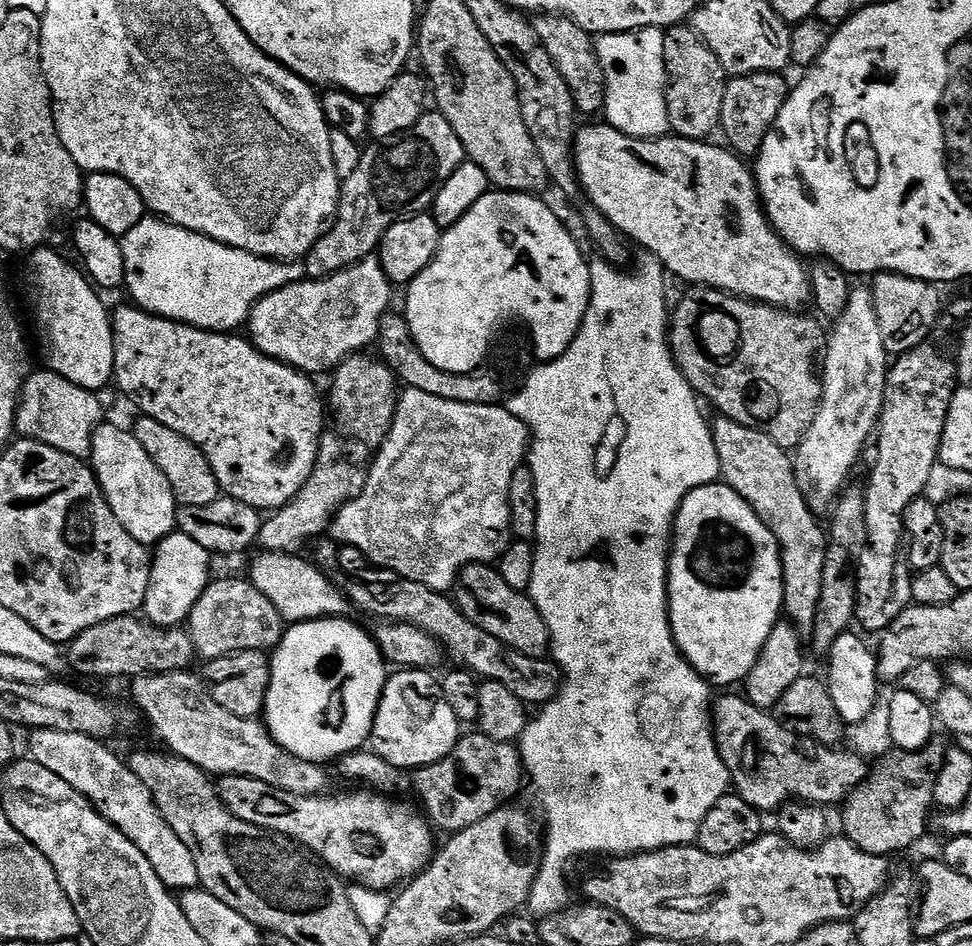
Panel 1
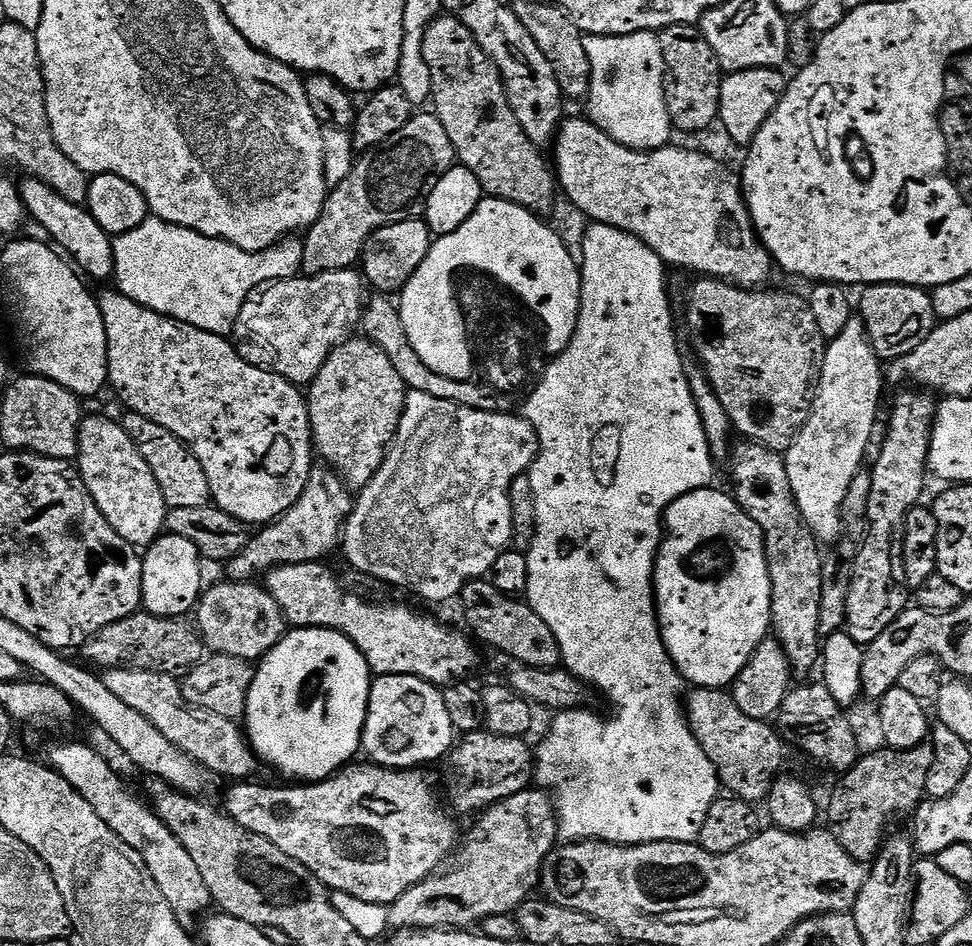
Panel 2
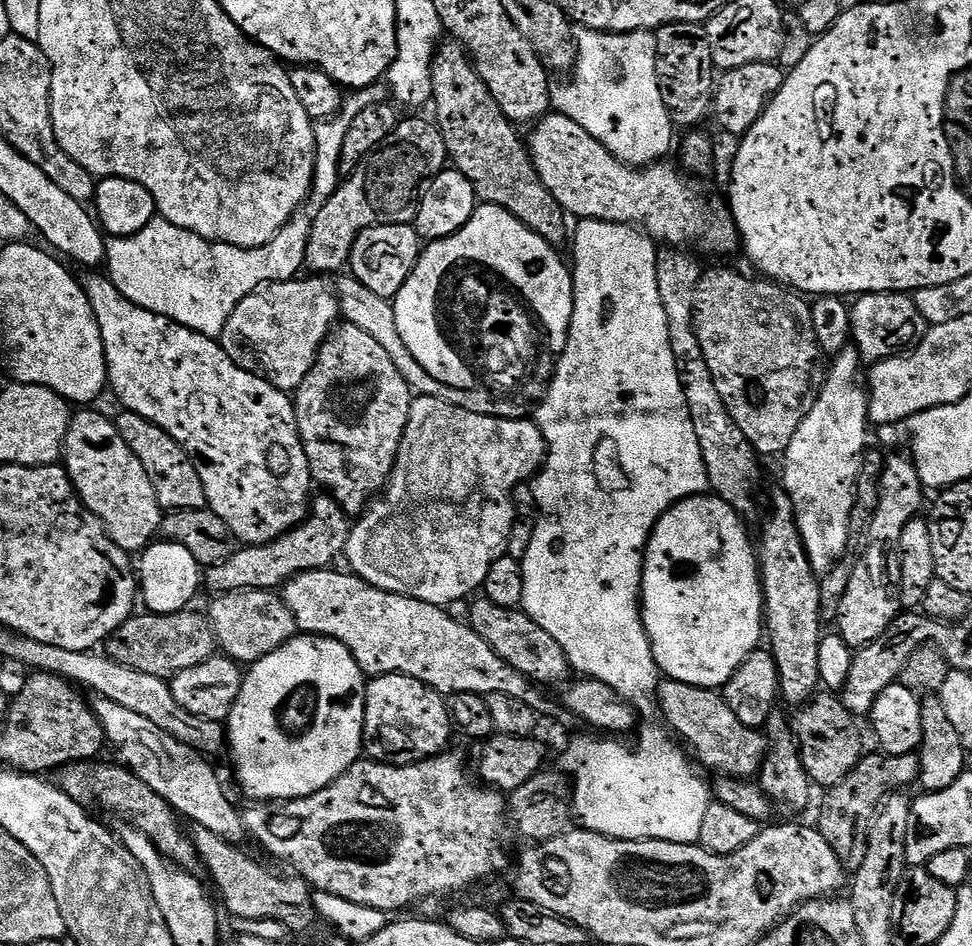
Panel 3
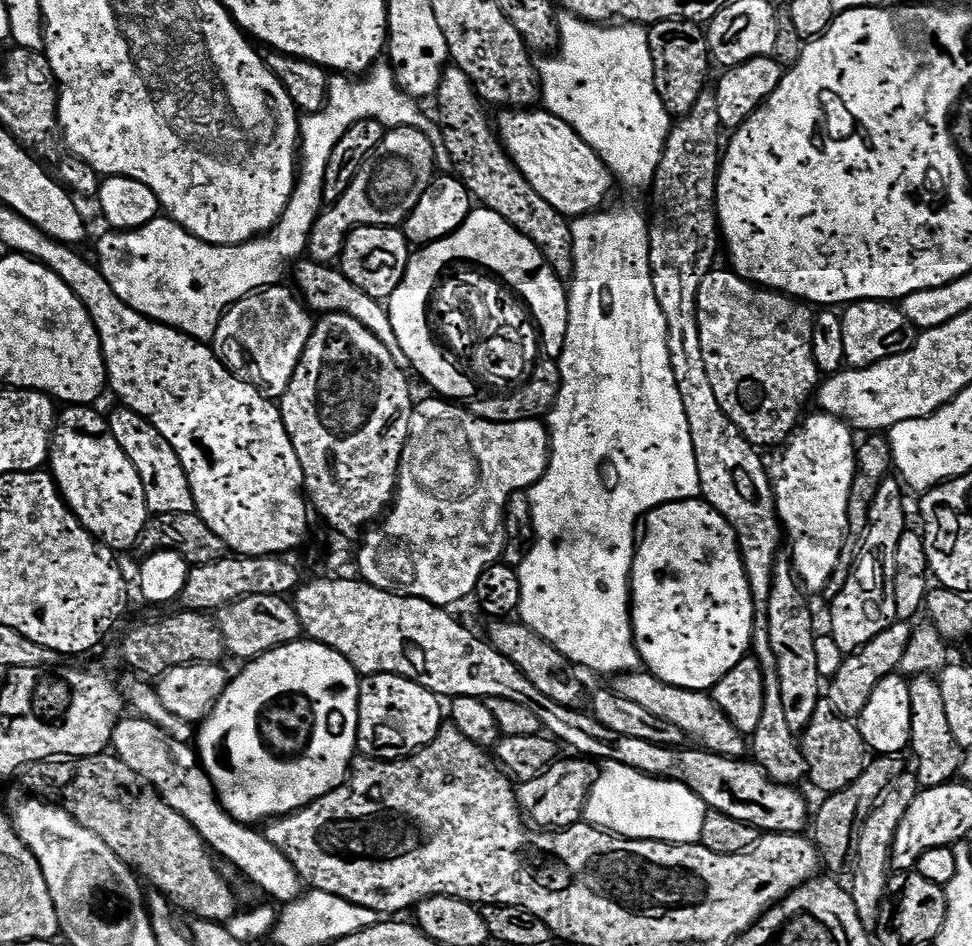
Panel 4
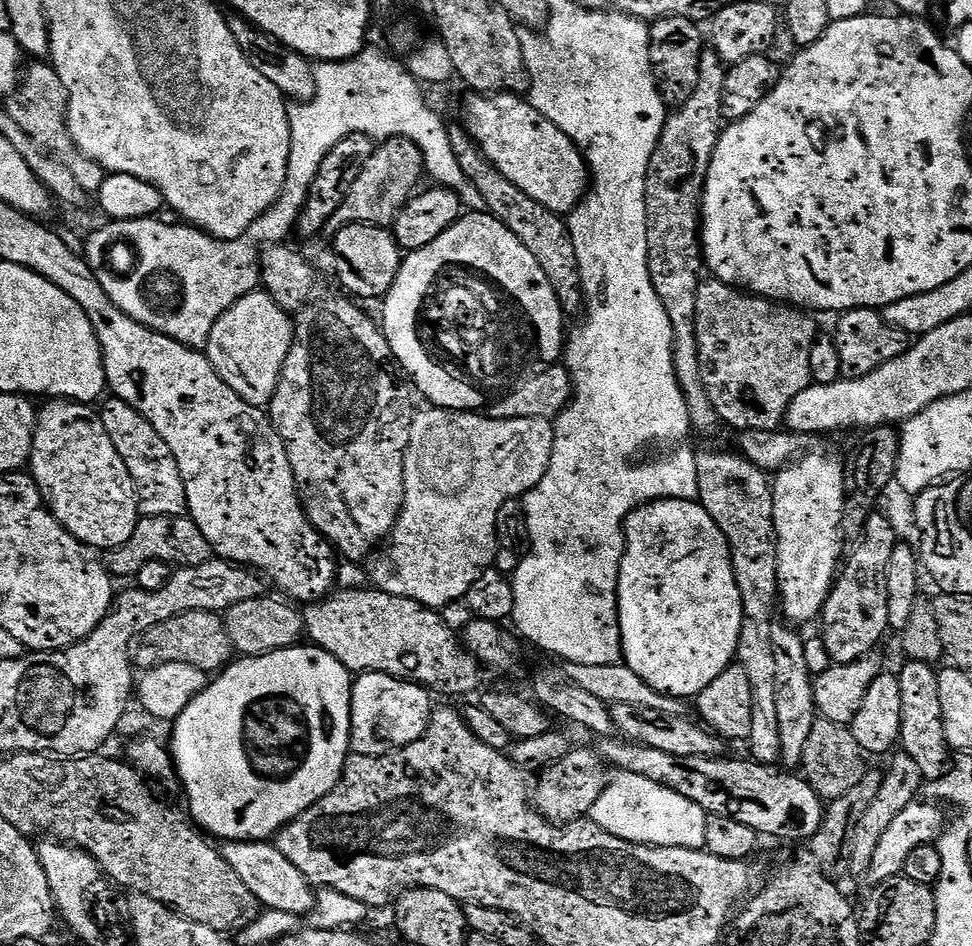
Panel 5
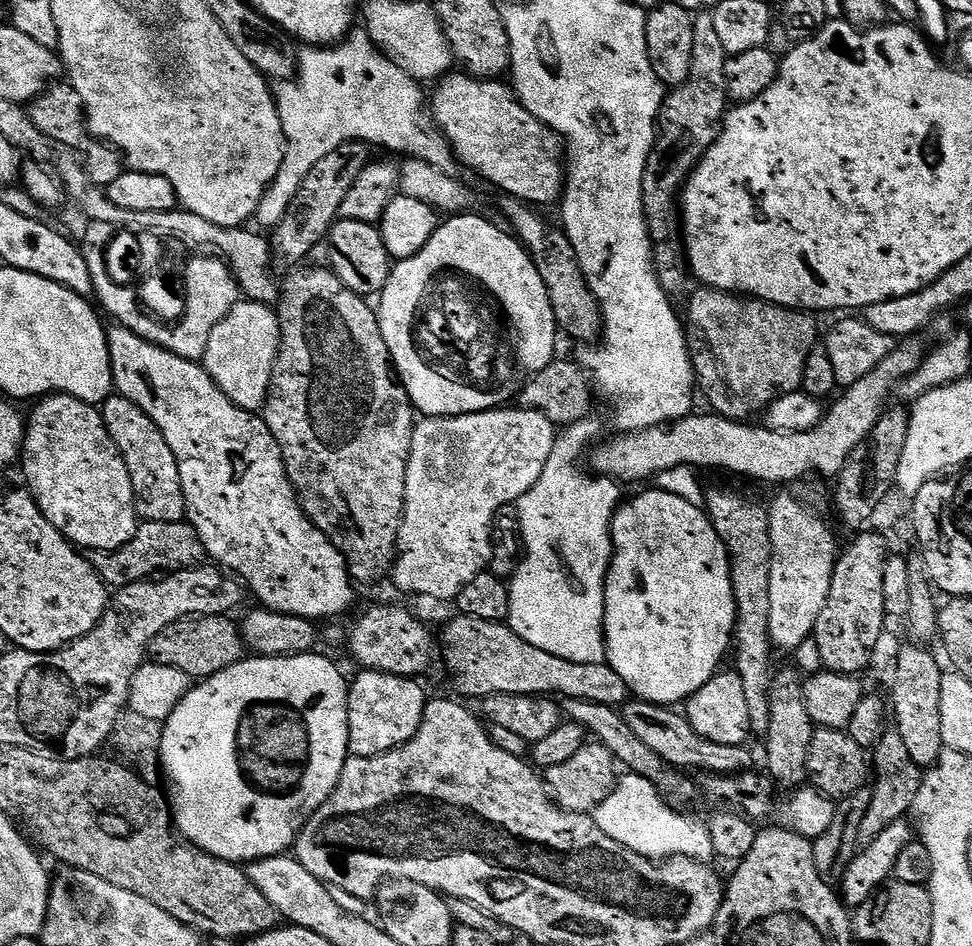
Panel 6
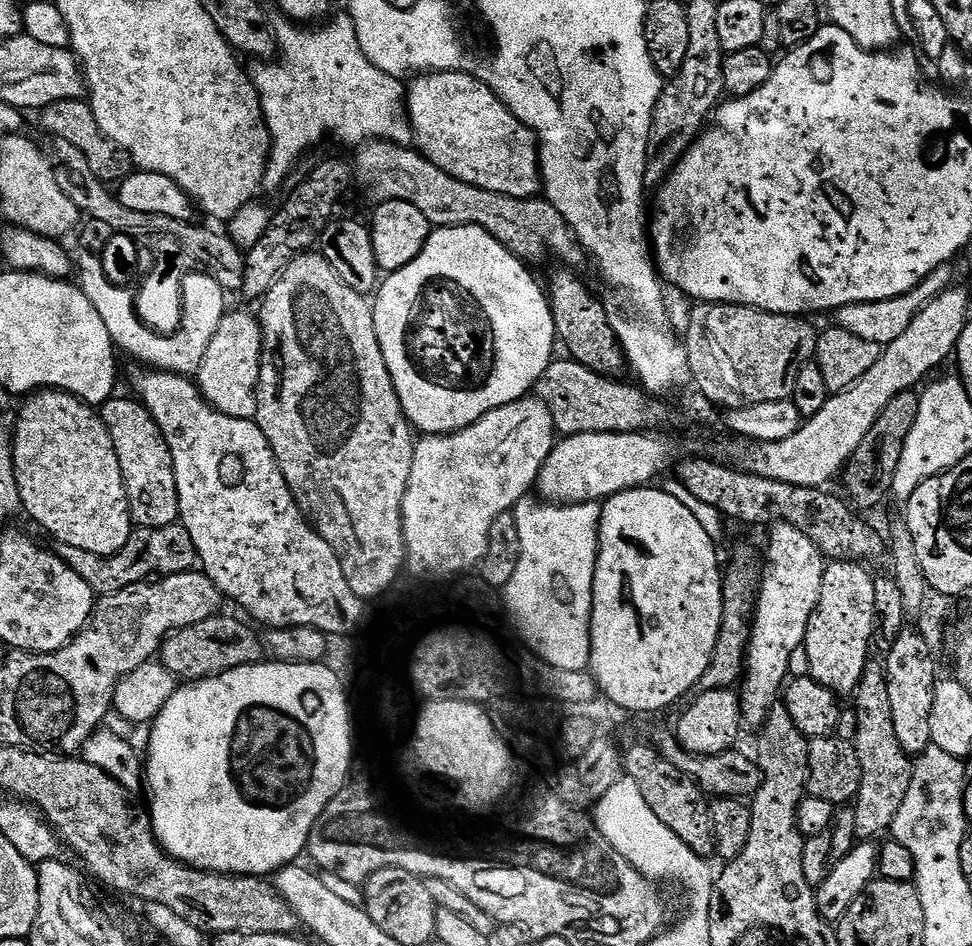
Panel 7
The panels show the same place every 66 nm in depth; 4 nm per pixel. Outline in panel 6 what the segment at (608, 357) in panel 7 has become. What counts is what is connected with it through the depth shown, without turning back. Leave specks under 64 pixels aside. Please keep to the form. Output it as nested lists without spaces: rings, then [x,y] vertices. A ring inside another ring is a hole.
[[[501,195],[500,208],[504,211],[504,216],[509,220],[511,231],[515,233],[521,244],[528,250],[534,266],[538,270],[538,274],[542,274],[542,282],[546,282],[546,290],[550,294],[550,306],[554,310],[554,318],[556,319],[556,327],[561,333],[564,332],[568,336],[573,336],[576,340],[588,340],[584,342],[592,342],[592,340],[601,335],[604,326],[604,316],[600,313],[600,303],[596,301],[596,296],[590,290],[590,286],[586,282],[586,278],[580,269],[580,263],[576,260],[574,254],[574,246],[570,242],[570,238],[559,227],[551,228],[542,217],[539,216],[537,209],[531,204],[525,204],[522,200],[517,200],[514,196]]]

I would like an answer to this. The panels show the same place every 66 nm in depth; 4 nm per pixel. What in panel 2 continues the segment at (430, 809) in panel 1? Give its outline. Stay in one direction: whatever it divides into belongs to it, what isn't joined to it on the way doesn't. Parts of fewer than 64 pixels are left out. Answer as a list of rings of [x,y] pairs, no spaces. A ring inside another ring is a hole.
[[[481,730],[479,732],[469,732],[467,735],[463,737],[464,740],[455,745],[454,751],[451,753],[450,761],[452,760],[452,773],[448,776],[448,796],[446,792],[446,800],[450,805],[451,811],[453,813],[456,812],[476,812],[475,814],[483,813],[485,810],[492,807],[493,804],[497,804],[498,802],[502,802],[506,798],[510,798],[514,794],[518,794],[519,792],[525,792],[527,788],[533,783],[534,780],[534,748],[533,745],[528,745],[529,742],[524,738],[506,738],[505,736],[499,736],[498,734],[494,734],[493,732],[487,730]]]

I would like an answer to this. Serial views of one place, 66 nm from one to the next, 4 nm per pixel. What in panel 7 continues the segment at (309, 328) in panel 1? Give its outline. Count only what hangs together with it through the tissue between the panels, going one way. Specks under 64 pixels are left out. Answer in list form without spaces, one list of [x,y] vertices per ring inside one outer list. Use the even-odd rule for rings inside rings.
[[[229,311],[222,318],[202,366],[194,374],[201,396],[222,414],[251,420],[256,415],[256,393],[260,383],[260,357],[264,341],[260,338],[260,321],[248,312]]]

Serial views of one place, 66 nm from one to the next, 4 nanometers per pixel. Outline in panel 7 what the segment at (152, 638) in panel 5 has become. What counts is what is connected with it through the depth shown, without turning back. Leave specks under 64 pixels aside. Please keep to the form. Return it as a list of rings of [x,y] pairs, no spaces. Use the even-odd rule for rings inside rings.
[[[217,614],[202,622],[194,622],[176,632],[168,633],[158,649],[159,663],[184,682],[205,680],[208,676],[221,676],[224,672],[247,664],[261,663],[266,653],[258,632],[256,636],[257,629],[247,628],[242,621],[224,615]]]

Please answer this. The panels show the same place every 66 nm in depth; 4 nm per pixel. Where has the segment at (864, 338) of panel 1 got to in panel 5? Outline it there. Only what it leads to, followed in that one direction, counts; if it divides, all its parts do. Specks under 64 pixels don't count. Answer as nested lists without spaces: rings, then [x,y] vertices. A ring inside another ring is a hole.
[[[806,452],[799,458],[793,459],[787,466],[779,469],[771,481],[772,501],[774,502],[774,530],[776,531],[776,549],[778,550],[778,586],[780,587],[778,604],[782,609],[783,615],[785,612],[793,620],[789,621],[796,626],[808,624],[815,616],[817,619],[823,613],[824,604],[828,601],[828,596],[832,592],[833,583],[838,575],[838,569],[842,564],[842,556],[840,560],[840,536],[842,537],[842,525],[844,522],[844,466],[841,457],[831,456],[828,452]]]

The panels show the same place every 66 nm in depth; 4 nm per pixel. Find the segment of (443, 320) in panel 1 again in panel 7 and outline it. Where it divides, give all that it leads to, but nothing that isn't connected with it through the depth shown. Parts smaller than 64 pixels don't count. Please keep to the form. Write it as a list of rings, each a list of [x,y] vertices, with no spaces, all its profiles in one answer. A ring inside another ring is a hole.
[[[463,224],[453,228],[436,228],[428,235],[424,249],[418,254],[418,258],[414,258],[414,262],[383,277],[375,293],[376,300],[374,299],[372,304],[374,334],[386,370],[392,375],[392,386],[400,398],[404,417],[413,429],[424,434],[459,432],[461,428],[468,428],[481,420],[490,410],[525,399],[551,369],[548,367],[552,364],[552,351],[558,348],[552,306],[541,281],[539,284],[528,268],[531,267],[525,261],[519,260],[509,248],[502,246],[502,242],[498,242],[489,232],[473,224]],[[428,276],[452,276],[452,280],[460,280],[460,284],[474,286],[481,294],[484,311],[492,315],[492,354],[488,357],[490,364],[466,366],[462,362],[429,362],[428,336],[418,336],[416,314],[422,312],[422,308],[428,308],[440,310],[440,318],[446,318],[446,322],[454,324],[454,320],[458,318],[452,318],[450,314],[450,310],[454,310],[454,294],[450,294],[448,282],[442,282],[442,286],[424,286],[424,280],[428,280]]]

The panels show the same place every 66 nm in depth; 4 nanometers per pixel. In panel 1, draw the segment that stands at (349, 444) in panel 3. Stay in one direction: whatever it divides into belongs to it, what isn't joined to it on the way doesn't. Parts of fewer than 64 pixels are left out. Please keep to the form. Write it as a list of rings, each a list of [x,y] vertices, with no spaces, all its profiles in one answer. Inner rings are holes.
[[[353,354],[335,369],[331,377],[333,380],[330,412],[331,415],[332,412],[336,415],[337,422],[345,428],[343,431],[353,441],[356,439],[364,444],[379,446],[388,437],[388,431],[396,413],[398,377],[383,359],[371,360],[370,357],[364,355],[368,354]]]

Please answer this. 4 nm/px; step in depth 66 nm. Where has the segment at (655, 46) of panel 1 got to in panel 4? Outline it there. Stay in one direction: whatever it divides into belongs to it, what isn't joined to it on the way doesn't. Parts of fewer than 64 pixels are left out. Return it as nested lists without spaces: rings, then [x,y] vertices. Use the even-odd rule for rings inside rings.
[[[571,14],[557,15],[556,25],[560,31],[560,60],[544,58],[538,64],[543,107],[571,126],[582,142],[586,142],[586,146],[593,148],[598,158],[602,158],[619,183],[621,180],[628,188],[651,185],[656,179],[660,158],[668,141],[668,131],[672,129],[674,120],[666,106],[662,106],[662,98],[658,98],[658,90],[654,86],[654,58],[650,54],[648,28],[631,22],[605,26]]]

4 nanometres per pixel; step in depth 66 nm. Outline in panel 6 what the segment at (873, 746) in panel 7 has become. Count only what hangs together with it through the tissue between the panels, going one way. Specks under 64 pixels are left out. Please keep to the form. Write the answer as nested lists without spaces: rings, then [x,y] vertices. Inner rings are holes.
[[[895,734],[882,735],[871,749],[870,768],[874,773],[874,779],[870,784],[872,797],[860,827],[860,838],[864,842],[878,838],[878,834],[882,834],[886,826],[890,826],[896,820],[904,820],[911,813],[914,794],[918,792],[922,775],[922,769],[916,765],[914,758],[910,758],[902,738]]]

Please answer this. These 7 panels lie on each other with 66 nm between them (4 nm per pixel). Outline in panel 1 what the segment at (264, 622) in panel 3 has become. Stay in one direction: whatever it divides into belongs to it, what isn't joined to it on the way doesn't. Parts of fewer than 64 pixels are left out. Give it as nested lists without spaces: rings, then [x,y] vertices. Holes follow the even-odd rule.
[[[213,579],[208,589],[194,602],[194,610],[186,621],[186,631],[192,635],[197,657],[217,660],[229,652],[264,652],[275,649],[284,637],[286,622],[274,610],[274,602],[266,598],[252,581]]]

